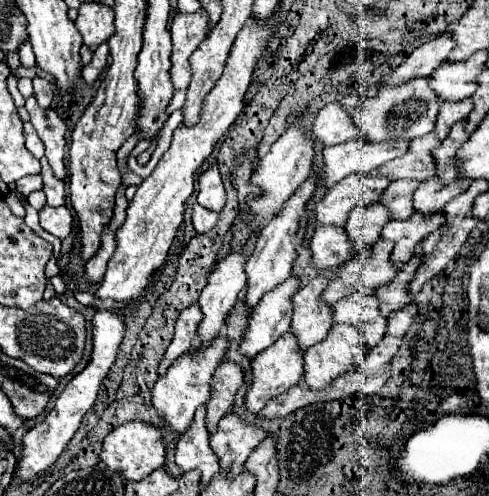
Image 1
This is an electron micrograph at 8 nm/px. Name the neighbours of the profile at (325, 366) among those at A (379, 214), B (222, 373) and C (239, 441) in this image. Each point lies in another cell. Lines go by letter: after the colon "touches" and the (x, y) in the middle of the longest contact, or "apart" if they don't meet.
A: apart
B: apart
C: apart

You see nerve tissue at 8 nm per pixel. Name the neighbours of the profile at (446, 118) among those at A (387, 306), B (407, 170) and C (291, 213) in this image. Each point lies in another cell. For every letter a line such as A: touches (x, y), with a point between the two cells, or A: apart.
A: apart
B: touches (436, 136)
C: apart

